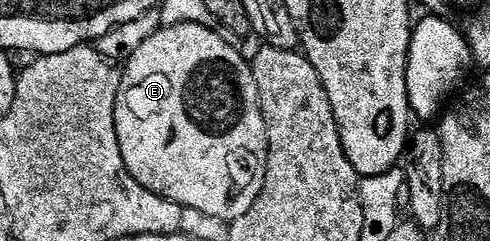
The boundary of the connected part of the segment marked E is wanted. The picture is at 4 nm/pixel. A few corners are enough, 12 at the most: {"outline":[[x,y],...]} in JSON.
{"outline":[[215,29],[123,66],[118,147],[154,195],[229,223],[268,170],[258,83]]}

